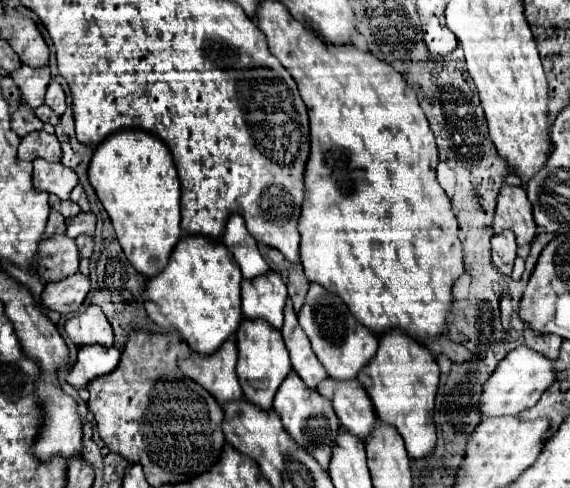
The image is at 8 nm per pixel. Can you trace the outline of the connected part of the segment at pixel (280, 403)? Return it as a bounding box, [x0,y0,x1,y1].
[274,371,340,471]

